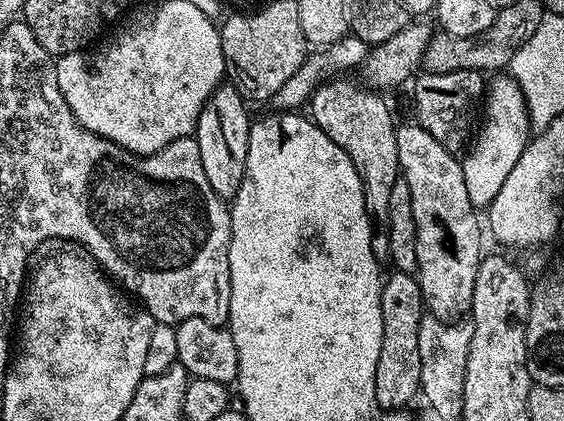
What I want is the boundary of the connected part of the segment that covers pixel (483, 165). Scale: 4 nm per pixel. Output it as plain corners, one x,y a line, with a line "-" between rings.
509,74
496,75
492,80
495,81
492,84
490,81
485,88
485,111
481,116
484,128
478,129
461,160
465,174
465,191
476,210
486,210
493,198
497,198
505,178
509,178
509,170
517,166
517,158
521,158
533,132
521,86

